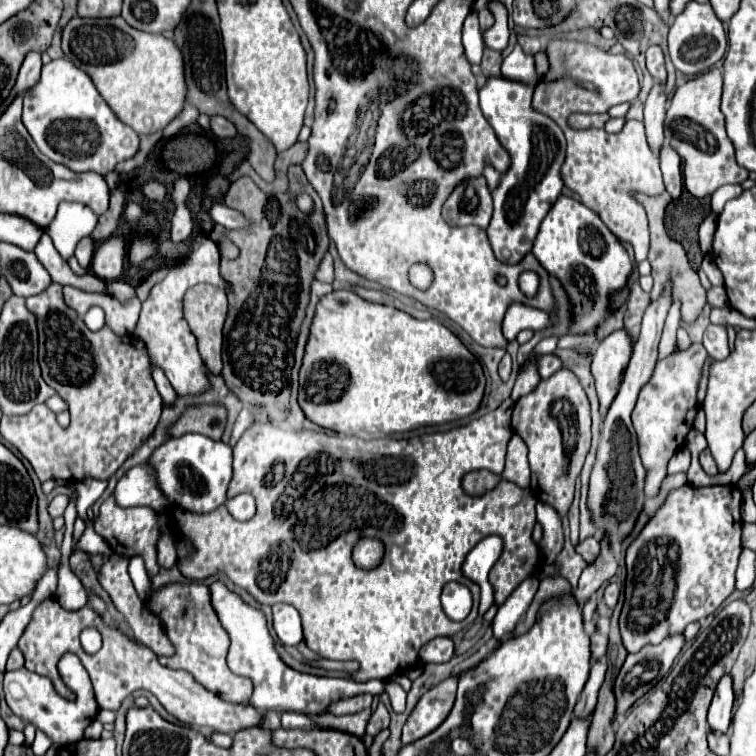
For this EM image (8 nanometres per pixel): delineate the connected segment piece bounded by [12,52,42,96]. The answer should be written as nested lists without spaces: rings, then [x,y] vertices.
[[[28,52],[26,54],[26,60],[22,62],[20,66],[20,72],[18,72],[18,78],[16,78],[16,84],[14,84],[14,94],[24,94],[30,86],[34,86],[40,78],[40,68],[42,68],[42,62],[40,62],[40,54],[38,52]]]

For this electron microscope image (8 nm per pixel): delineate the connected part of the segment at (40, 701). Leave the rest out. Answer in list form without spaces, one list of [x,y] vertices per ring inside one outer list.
[[[26,668],[4,674],[4,694],[6,694],[6,702],[8,702],[10,710],[18,718],[34,724],[56,744],[74,744],[74,742],[82,740],[84,728],[94,720],[94,716],[98,712],[94,694],[78,694],[78,698],[74,702],[70,702],[70,700],[62,698],[60,694],[56,694],[50,678],[38,676],[36,672],[30,672]]]

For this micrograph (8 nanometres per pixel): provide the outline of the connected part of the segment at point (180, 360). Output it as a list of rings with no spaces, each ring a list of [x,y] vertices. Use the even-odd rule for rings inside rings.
[[[204,238],[200,248],[196,252],[192,252],[182,264],[178,264],[176,268],[172,268],[166,278],[156,284],[148,296],[148,300],[142,302],[142,312],[140,312],[140,320],[136,324],[134,336],[138,336],[150,354],[152,364],[158,364],[170,384],[174,386],[174,390],[184,396],[184,394],[198,394],[204,392],[210,384],[208,384],[208,372],[200,360],[198,348],[196,348],[196,338],[190,332],[184,314],[182,314],[182,298],[184,292],[200,282],[208,282],[214,284],[218,288],[228,288],[228,284],[222,280],[220,276],[220,258],[218,258],[218,248],[210,238]]]

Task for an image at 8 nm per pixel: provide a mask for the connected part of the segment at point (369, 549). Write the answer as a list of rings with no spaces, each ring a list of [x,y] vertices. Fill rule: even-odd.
[[[364,536],[352,550],[352,560],[360,570],[374,570],[384,556],[384,544],[378,538]]]

